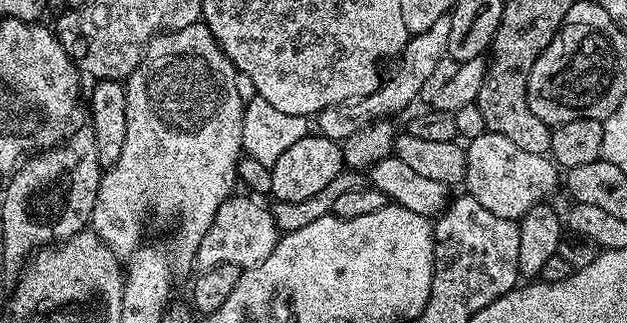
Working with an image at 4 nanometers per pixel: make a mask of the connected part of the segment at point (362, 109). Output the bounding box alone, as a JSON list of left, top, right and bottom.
[315,16,451,142]

